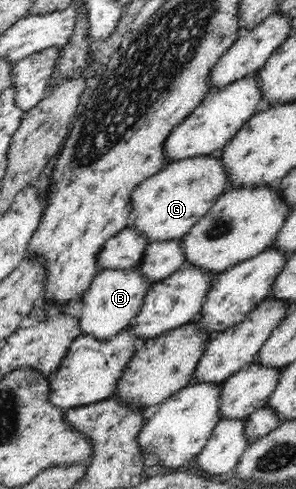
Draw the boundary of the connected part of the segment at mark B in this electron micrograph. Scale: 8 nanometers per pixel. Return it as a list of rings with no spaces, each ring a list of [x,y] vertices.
[[[138,265],[132,269],[104,269],[99,272],[86,290],[82,301],[84,313],[78,318],[82,333],[105,340],[128,328],[132,324],[132,319],[142,311],[150,285],[147,275]]]

